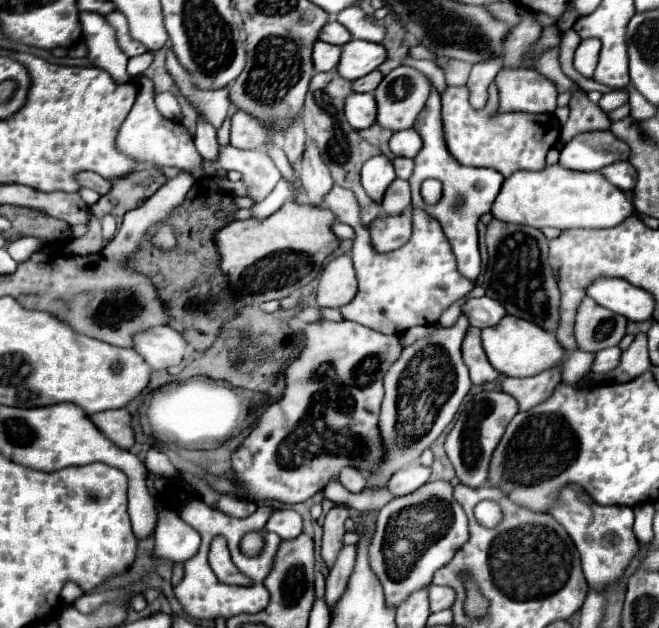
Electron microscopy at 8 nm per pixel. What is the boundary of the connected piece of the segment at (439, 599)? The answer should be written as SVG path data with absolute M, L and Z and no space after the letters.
M435 584L429 586L429 608L431 608L431 612L439 612L439 610L449 608L453 598L455 598L455 592L451 588L435 586Z

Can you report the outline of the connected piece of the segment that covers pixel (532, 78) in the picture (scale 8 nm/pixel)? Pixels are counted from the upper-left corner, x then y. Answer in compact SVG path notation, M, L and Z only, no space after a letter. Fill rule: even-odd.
M501 68L495 78L499 90L499 114L505 112L555 112L557 90L547 78L527 68ZM545 108L545 110L535 110Z

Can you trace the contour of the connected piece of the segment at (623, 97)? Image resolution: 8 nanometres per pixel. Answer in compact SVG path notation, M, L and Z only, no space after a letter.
M609 92L609 94L603 94L601 100L599 100L599 106L603 112L611 112L615 108L619 108L623 102L629 100L629 94L627 92Z

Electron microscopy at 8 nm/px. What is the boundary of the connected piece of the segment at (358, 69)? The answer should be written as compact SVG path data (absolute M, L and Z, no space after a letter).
M353 40L343 46L343 58L339 60L339 74L347 80L357 80L379 68L387 58L387 50L381 44L367 40Z

